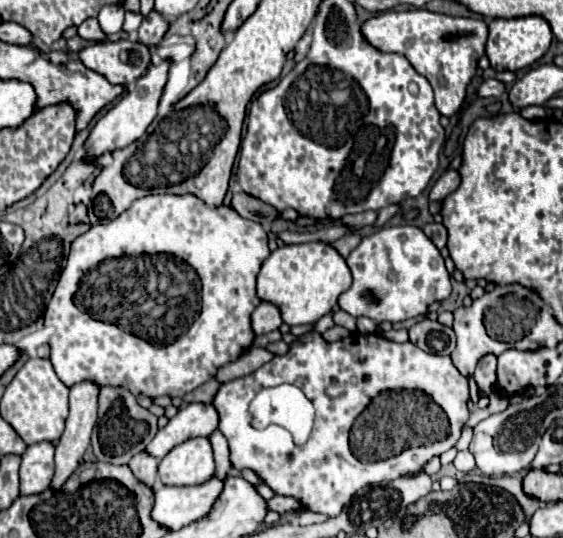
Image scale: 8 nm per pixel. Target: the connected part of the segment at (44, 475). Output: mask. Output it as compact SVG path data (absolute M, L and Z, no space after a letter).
M38 442L28 446L20 464L20 494L40 494L50 488L54 476L54 446Z

